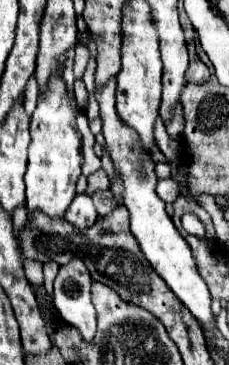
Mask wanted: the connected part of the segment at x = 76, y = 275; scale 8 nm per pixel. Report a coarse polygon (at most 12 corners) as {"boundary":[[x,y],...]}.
{"boundary":[[84,263],[62,265],[52,301],[86,343],[96,335],[92,279]]}

